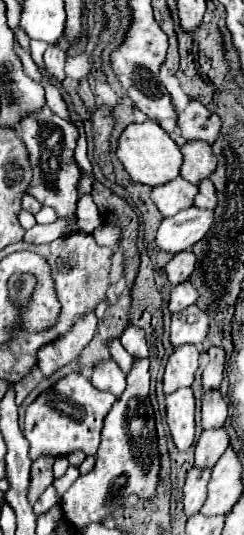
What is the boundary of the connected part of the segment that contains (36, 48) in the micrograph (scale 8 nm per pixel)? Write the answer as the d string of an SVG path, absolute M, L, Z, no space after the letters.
M30 40L30 54L32 54L32 58L34 58L34 62L38 64L38 66L42 66L44 68L44 64L42 64L42 52L46 50L46 42L38 42L38 40Z

